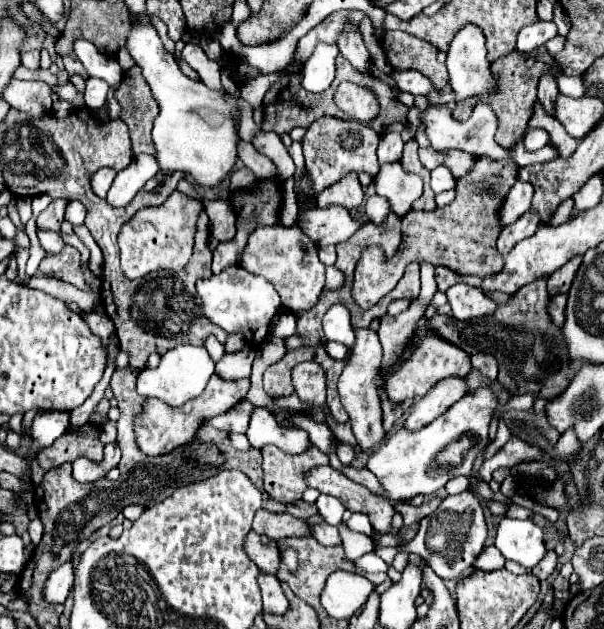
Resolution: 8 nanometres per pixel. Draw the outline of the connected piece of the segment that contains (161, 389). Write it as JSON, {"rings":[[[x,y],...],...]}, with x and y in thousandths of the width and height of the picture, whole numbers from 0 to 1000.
{"rings":[[[296,550],[296,553],[286,553],[276,563],[270,563],[267,579],[257,588],[240,585],[230,591],[227,626],[243,630],[243,633],[257,630],[280,645],[300,645],[310,636],[326,633],[339,620],[353,591],[356,591],[356,576],[343,563],[339,550]]]}

